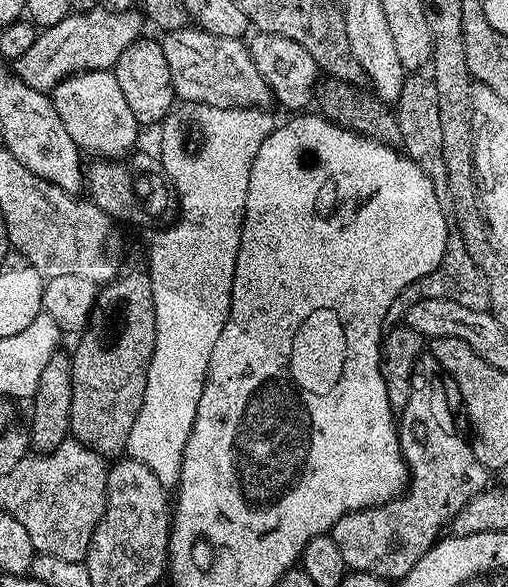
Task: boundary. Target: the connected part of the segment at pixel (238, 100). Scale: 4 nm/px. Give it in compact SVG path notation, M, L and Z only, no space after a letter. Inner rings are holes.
M187 28L168 30L161 35L168 72L172 72L172 88L179 99L194 102L195 107L256 107L265 109L273 103L273 94L256 68L249 45L242 38L216 36L207 30Z

